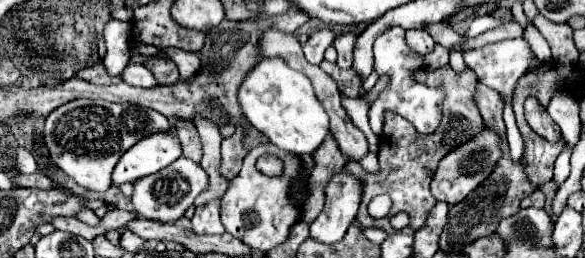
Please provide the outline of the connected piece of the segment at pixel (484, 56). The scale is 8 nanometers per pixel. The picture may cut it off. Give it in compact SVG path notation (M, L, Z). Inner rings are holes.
M524 37L506 39L506 41L500 41L500 43L486 45L486 47L482 47L482 49L464 51L462 55L464 55L466 65L476 73L476 77L478 77L484 85L488 85L488 87L500 91L500 97L504 99L504 125L506 125L506 129L518 127L518 125L516 125L516 119L514 119L514 111L512 111L512 107L510 107L510 97L512 97L512 91L514 91L516 81L528 71L530 63L532 63L534 57L536 57L536 55L532 53L532 49L530 49L530 43L528 43Z

